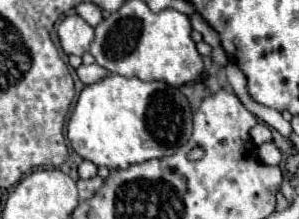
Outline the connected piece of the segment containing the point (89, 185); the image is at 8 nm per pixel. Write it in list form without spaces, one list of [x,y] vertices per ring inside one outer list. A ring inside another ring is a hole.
[[[94,176],[94,178],[88,178],[88,180],[78,180],[76,184],[78,184],[78,192],[80,192],[80,198],[82,200],[88,200],[88,198],[92,198],[94,194],[96,194],[96,190],[102,186],[102,178],[100,176]]]

